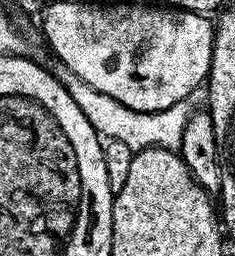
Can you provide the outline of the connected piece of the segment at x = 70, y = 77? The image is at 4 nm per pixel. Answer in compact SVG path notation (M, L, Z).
M57 64L54 74L57 80L74 98L75 104L82 111L83 116L90 122L92 128L101 138L123 141L133 153L148 147L162 147L168 150L177 150L182 141L182 132L186 127L186 121L196 110L194 100L200 102L205 98L203 88L195 89L191 98L183 99L170 105L169 109L160 111L138 111L132 110L121 102L114 101L104 93L98 93L93 86L86 85L84 81L64 64Z

